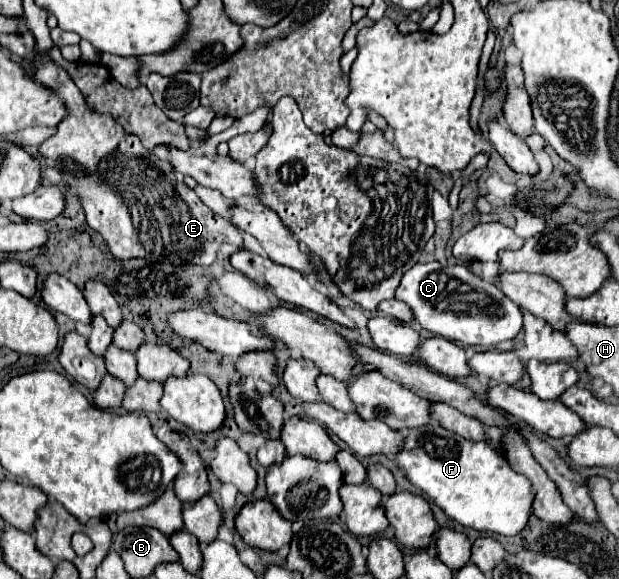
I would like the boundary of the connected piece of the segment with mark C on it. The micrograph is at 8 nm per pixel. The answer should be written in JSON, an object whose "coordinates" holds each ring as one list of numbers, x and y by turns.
{"coordinates":[[437,261,417,263,403,275,395,297,413,309,415,321,423,329,451,341,461,341,463,345,493,347,501,341,513,341,523,329,519,305,515,305,499,287,473,275,463,265,443,267]]}

